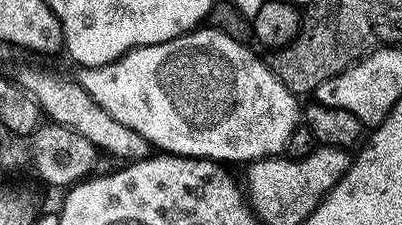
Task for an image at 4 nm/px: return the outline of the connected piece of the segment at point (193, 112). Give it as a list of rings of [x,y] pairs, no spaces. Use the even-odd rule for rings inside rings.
[[[203,25],[196,30],[185,32],[176,39],[126,51],[120,59],[115,59],[100,67],[84,67],[78,72],[80,75],[77,75],[77,81],[85,89],[85,93],[89,97],[93,97],[93,101],[97,101],[97,105],[101,105],[101,109],[105,109],[105,113],[109,113],[109,117],[113,117],[113,121],[141,133],[141,137],[145,137],[152,148],[158,149],[160,152],[169,155],[185,155],[189,159],[213,159],[224,165],[232,165],[231,163],[247,165],[256,159],[269,159],[286,152],[287,142],[293,129],[300,126],[301,123],[300,100],[288,87],[281,85],[281,81],[271,71],[270,66],[264,60],[262,63],[249,48],[247,43],[237,42],[233,37],[221,33],[216,27]]]

